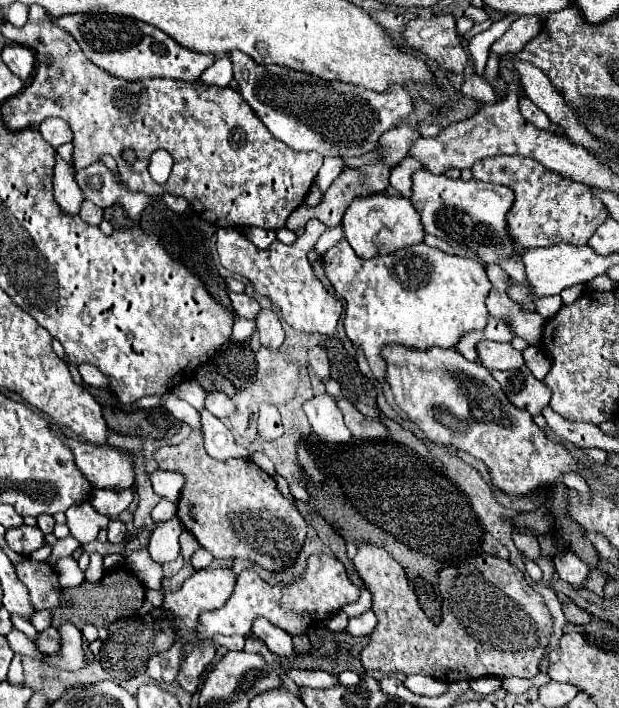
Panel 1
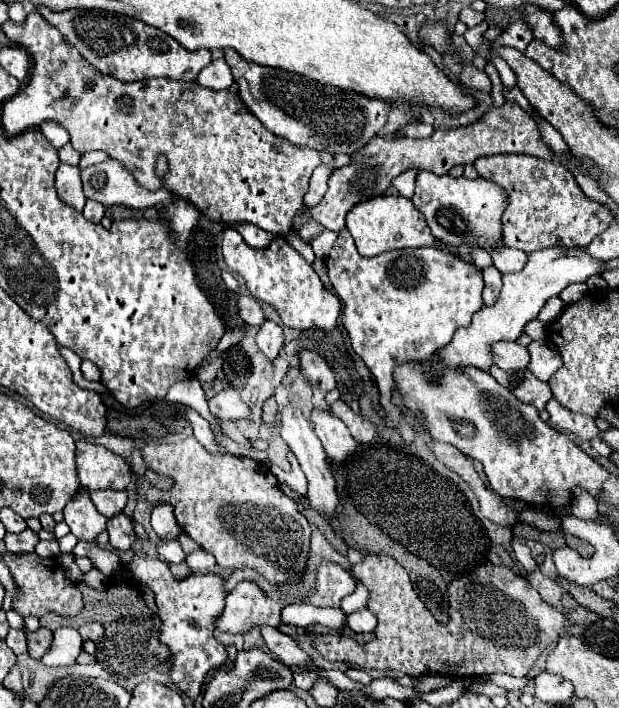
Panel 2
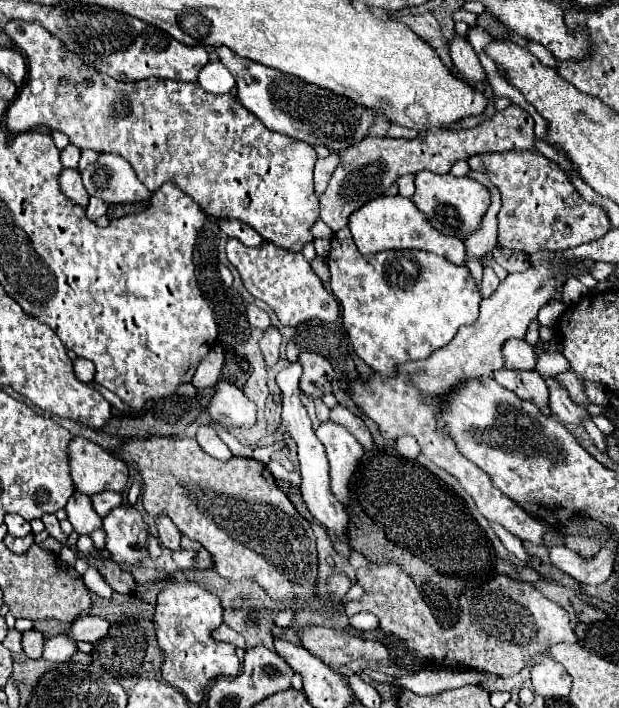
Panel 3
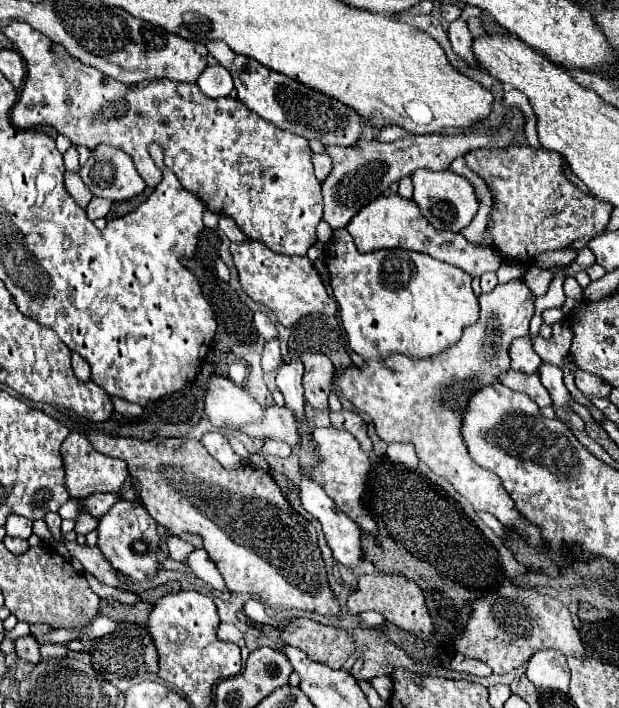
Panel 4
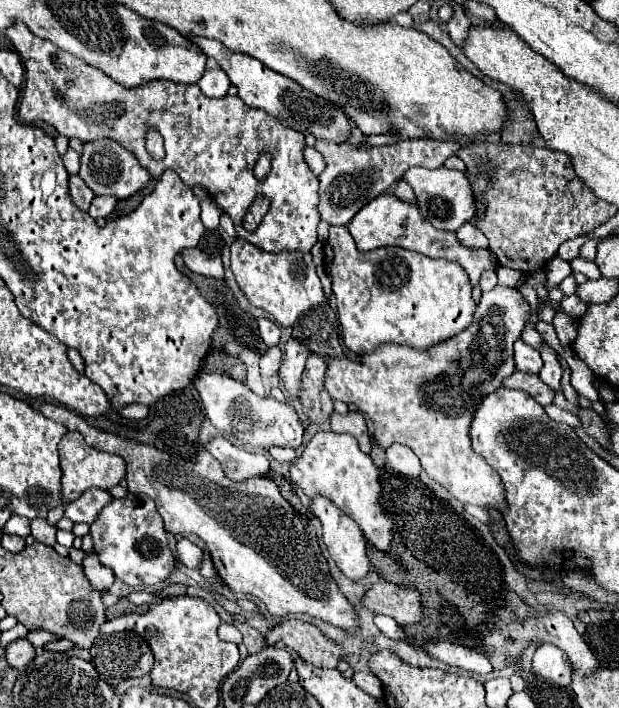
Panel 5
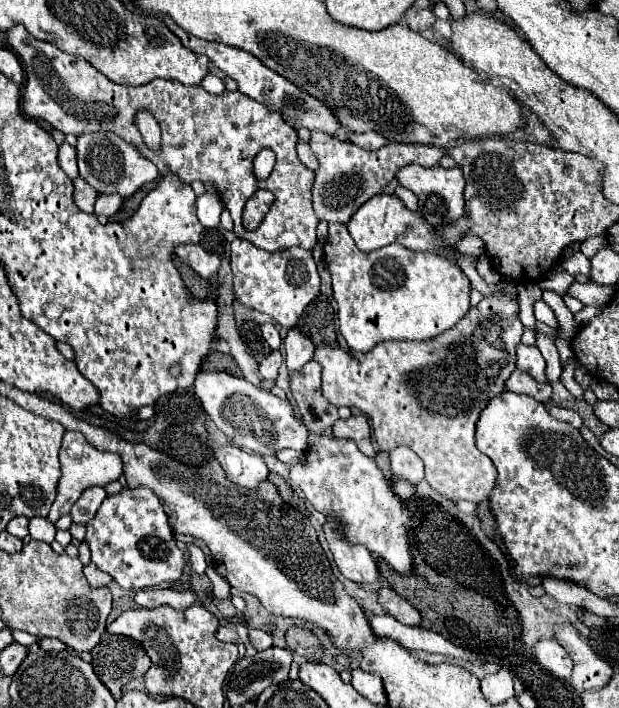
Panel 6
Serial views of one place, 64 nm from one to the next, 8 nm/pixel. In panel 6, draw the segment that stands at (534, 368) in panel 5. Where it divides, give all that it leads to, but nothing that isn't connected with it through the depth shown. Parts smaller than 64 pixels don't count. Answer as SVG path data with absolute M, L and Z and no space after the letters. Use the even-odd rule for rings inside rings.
M518 344L518 360L516 360L516 368L522 372L528 372L532 378L536 378L538 382L546 382L544 376L544 368L546 362L540 354L540 350L536 350L536 346L524 346Z

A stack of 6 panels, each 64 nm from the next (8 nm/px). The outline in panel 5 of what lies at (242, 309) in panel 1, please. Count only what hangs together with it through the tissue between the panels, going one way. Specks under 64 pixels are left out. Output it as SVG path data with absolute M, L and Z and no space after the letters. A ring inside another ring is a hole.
M260 316L260 318L258 318L258 326L260 326L260 336L262 336L262 340L264 340L268 346L278 344L278 340L280 340L280 328L278 328L272 320Z

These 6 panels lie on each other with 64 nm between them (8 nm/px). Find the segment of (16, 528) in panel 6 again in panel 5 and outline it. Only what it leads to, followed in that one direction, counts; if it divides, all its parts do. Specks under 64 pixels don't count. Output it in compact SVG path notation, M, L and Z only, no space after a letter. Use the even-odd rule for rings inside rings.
M12 516L6 526L4 526L4 532L8 534L18 534L22 538L30 536L30 520L24 518L24 516Z

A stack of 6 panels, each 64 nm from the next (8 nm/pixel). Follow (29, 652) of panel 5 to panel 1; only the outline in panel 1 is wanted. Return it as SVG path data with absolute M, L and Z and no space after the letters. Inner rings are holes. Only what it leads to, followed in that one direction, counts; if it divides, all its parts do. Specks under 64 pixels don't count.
M48 628L44 632L40 632L38 640L36 640L36 646L46 652L46 654L58 654L60 650L60 632L56 628Z

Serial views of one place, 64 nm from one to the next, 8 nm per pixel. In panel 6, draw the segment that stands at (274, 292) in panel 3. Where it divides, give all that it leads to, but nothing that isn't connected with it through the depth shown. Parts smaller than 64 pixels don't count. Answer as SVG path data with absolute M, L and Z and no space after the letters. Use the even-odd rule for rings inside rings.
M236 238L231 244L230 265L234 274L234 290L240 302L258 312L266 312L284 328L292 328L320 292L320 276L316 272L312 252L302 248L272 254L256 248L248 240Z

